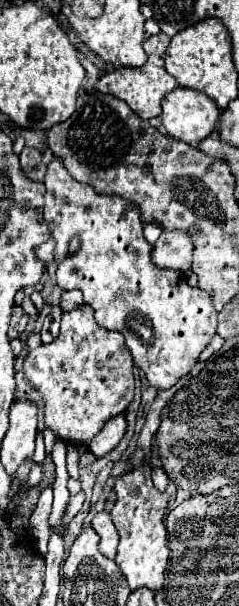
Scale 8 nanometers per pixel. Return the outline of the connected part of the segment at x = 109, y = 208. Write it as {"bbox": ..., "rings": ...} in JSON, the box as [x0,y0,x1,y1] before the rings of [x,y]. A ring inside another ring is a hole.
{"bbox":[44,159,216,389],"rings":[[[52,159],[46,167],[46,177],[44,177],[44,185],[46,185],[46,193],[44,193],[44,219],[46,219],[46,225],[50,229],[50,237],[56,241],[56,247],[54,247],[54,263],[56,263],[56,285],[64,291],[68,289],[80,289],[82,295],[84,295],[84,303],[88,303],[94,313],[96,313],[96,321],[104,327],[104,329],[110,329],[110,331],[118,331],[124,335],[126,339],[126,347],[130,349],[132,357],[134,357],[134,363],[136,367],[140,367],[148,379],[148,383],[156,389],[168,389],[172,387],[182,375],[186,375],[192,365],[198,361],[198,355],[202,353],[202,349],[210,343],[210,339],[216,335],[216,311],[210,303],[210,295],[206,295],[206,291],[202,289],[194,289],[186,283],[186,275],[180,273],[180,271],[170,271],[170,269],[162,269],[158,265],[154,265],[152,261],[152,251],[154,247],[146,241],[144,237],[144,223],[140,219],[140,213],[138,213],[138,207],[128,203],[124,197],[120,195],[104,195],[104,193],[98,193],[92,185],[88,183],[80,183],[76,179],[72,179],[72,175],[64,169],[62,161],[60,159]]]}

